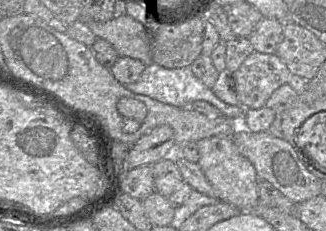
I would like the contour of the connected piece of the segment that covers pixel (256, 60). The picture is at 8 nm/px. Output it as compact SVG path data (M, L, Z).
M253 51L234 72L235 91L245 109L265 106L272 93L288 84L291 72L277 54Z

